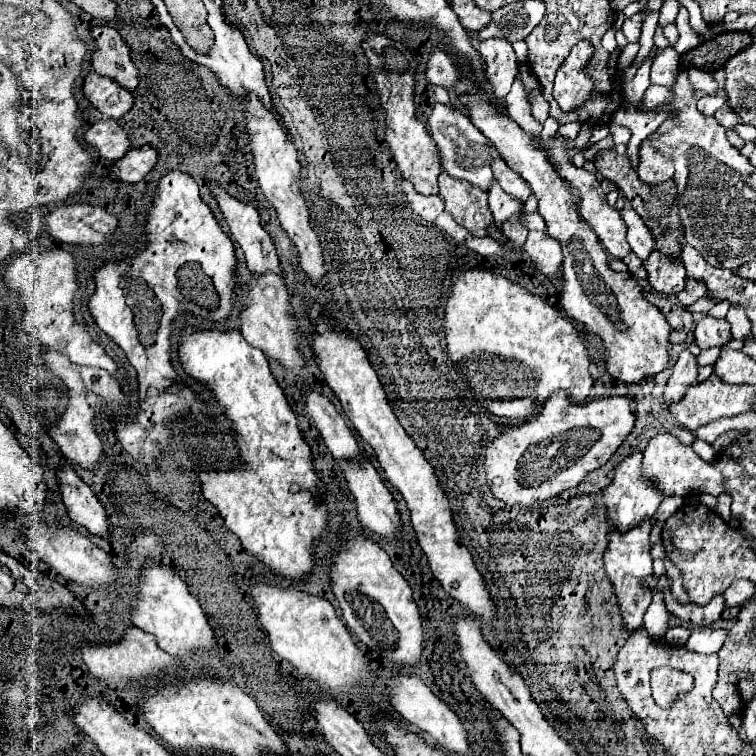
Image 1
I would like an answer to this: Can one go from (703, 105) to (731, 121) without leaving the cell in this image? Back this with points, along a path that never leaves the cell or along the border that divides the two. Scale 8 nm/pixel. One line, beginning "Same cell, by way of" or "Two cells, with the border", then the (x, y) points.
Two cells, with the border (714, 118), (715, 112), (717, 112), (717, 110), (719, 110), (719, 108), (721, 108), (727, 102)

